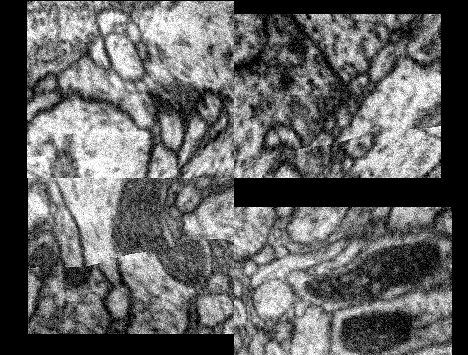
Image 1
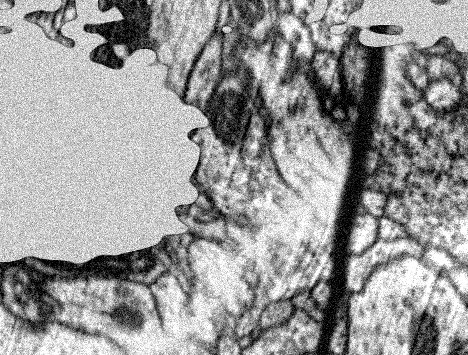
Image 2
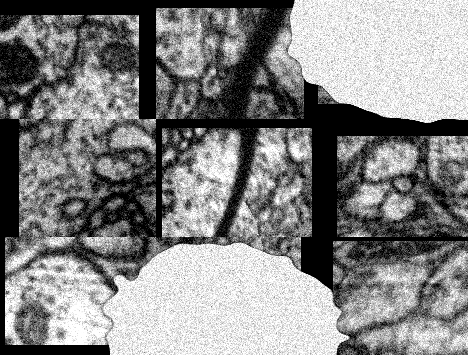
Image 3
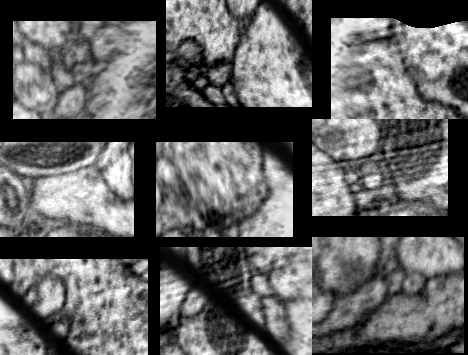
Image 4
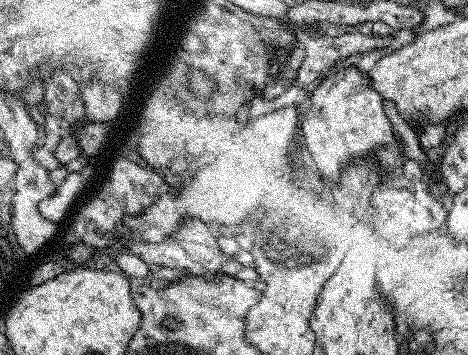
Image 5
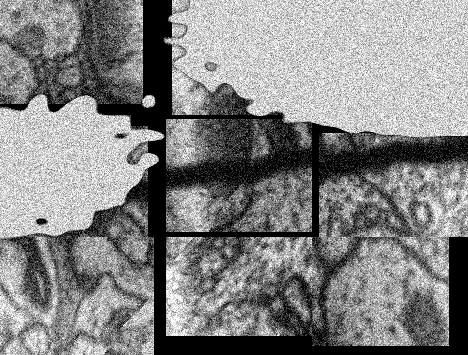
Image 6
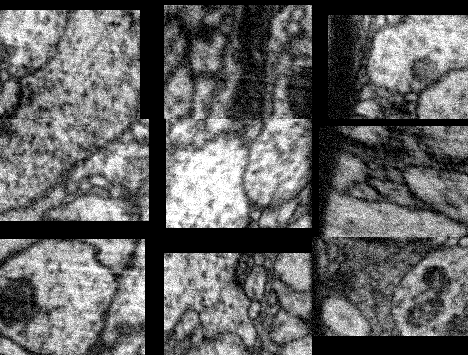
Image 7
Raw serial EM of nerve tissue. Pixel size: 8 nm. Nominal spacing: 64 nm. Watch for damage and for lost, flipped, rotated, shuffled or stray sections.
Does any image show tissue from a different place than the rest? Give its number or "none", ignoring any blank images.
5

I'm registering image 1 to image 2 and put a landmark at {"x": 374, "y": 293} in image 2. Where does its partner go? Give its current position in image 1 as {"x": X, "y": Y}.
{"x": 125, "y": 126}

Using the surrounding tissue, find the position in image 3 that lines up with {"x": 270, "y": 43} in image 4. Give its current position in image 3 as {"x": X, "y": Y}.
{"x": 81, "y": 292}

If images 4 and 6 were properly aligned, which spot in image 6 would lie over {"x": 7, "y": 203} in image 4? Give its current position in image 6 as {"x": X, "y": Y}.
{"x": 33, "y": 267}

